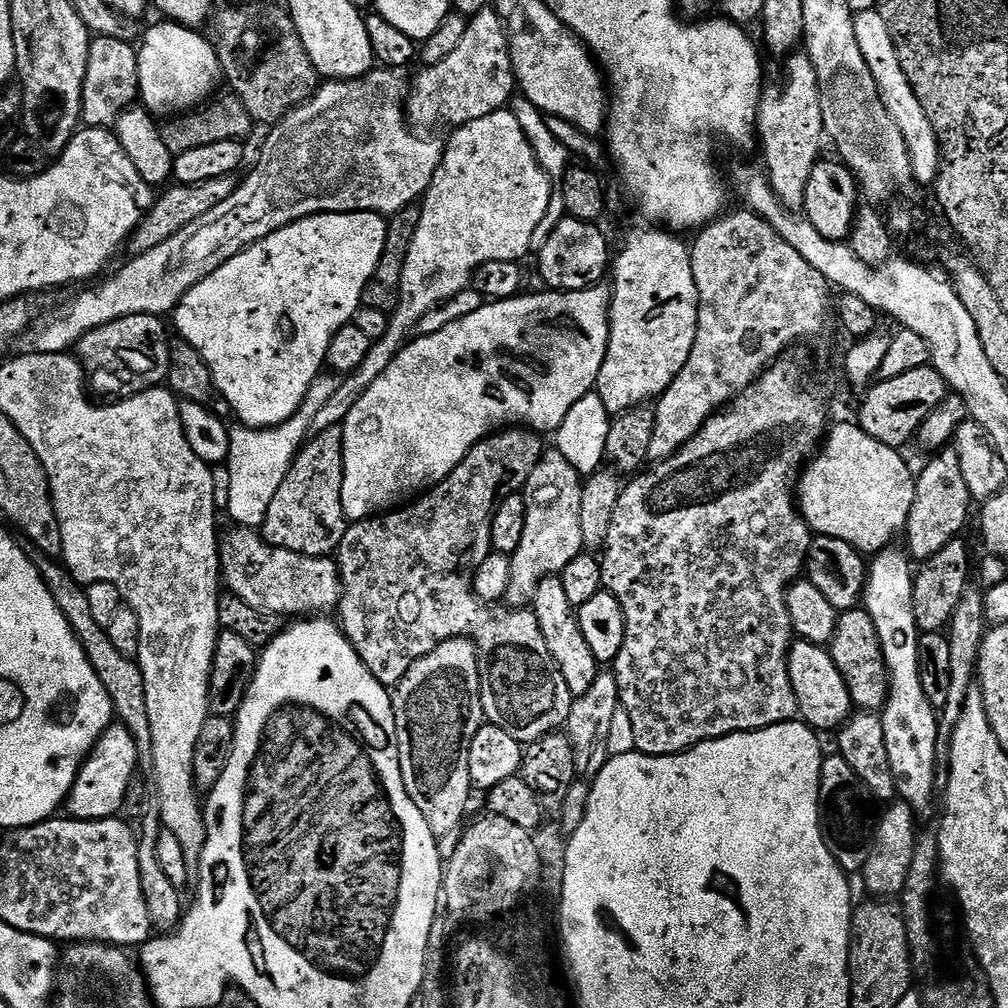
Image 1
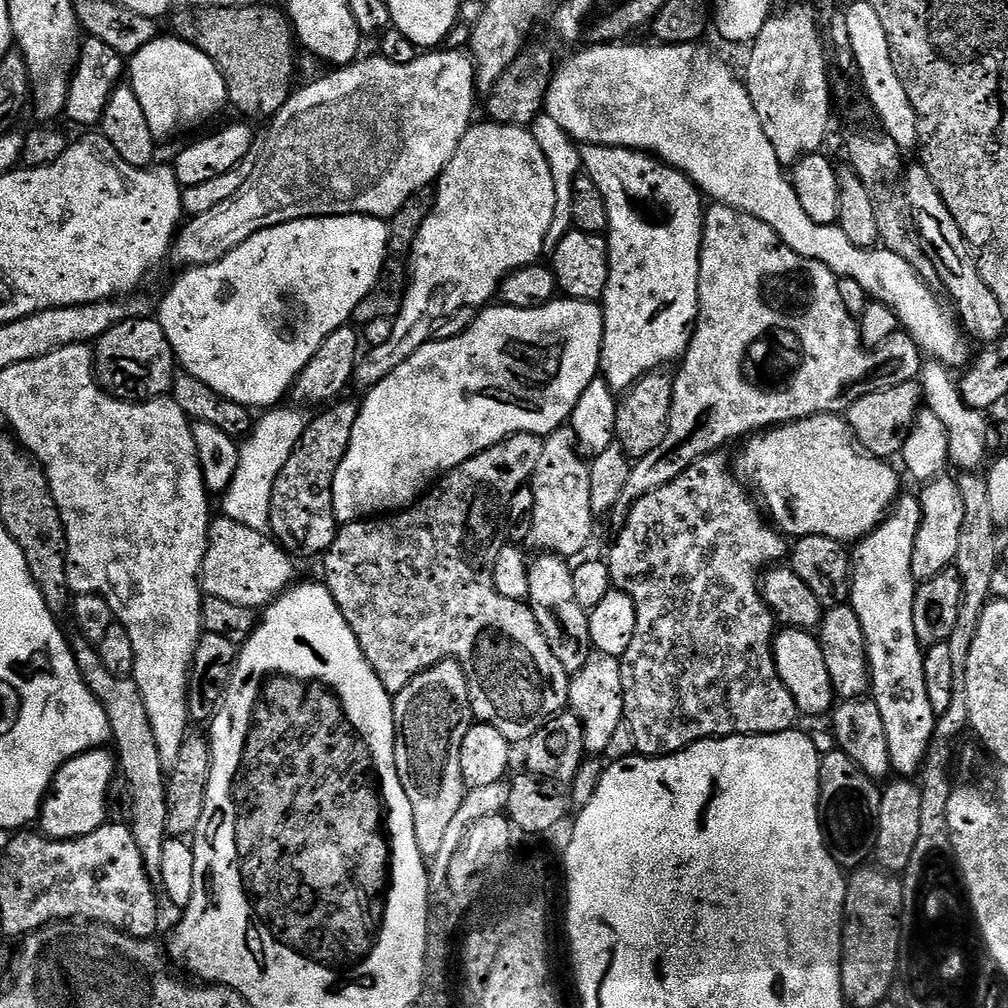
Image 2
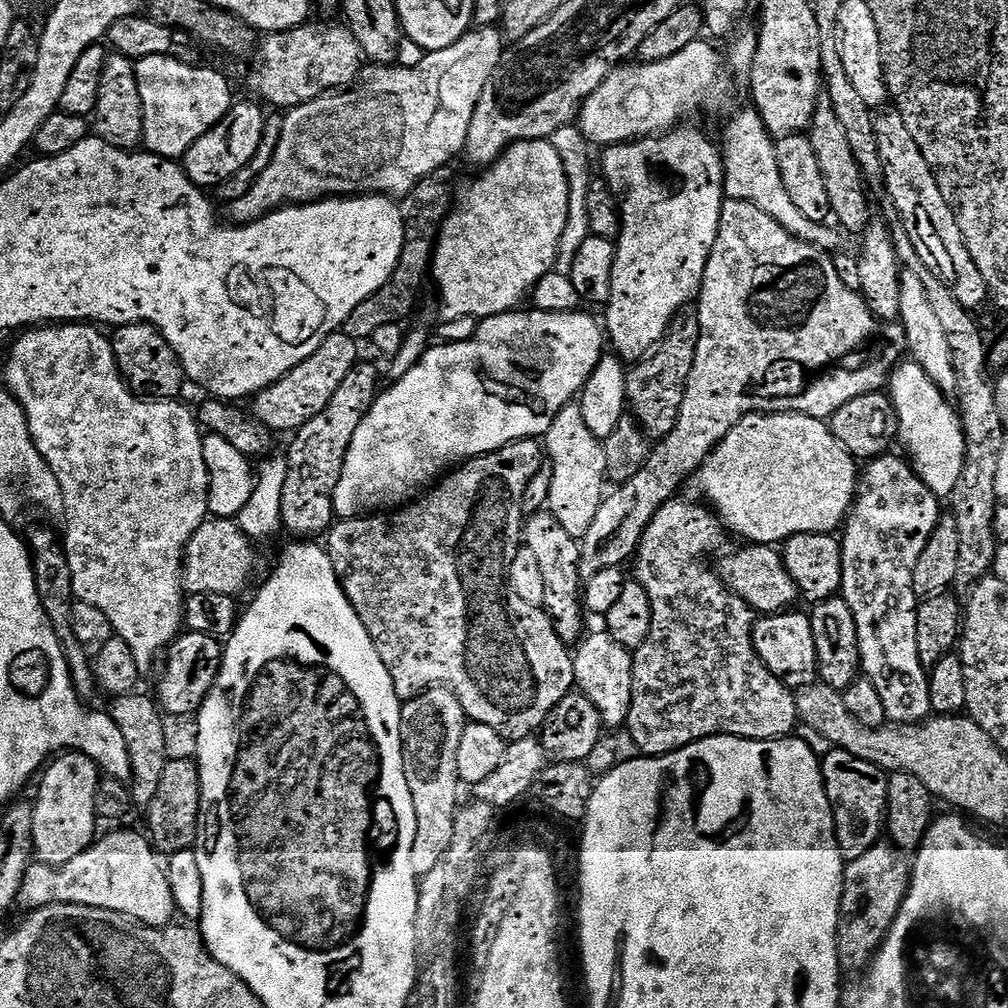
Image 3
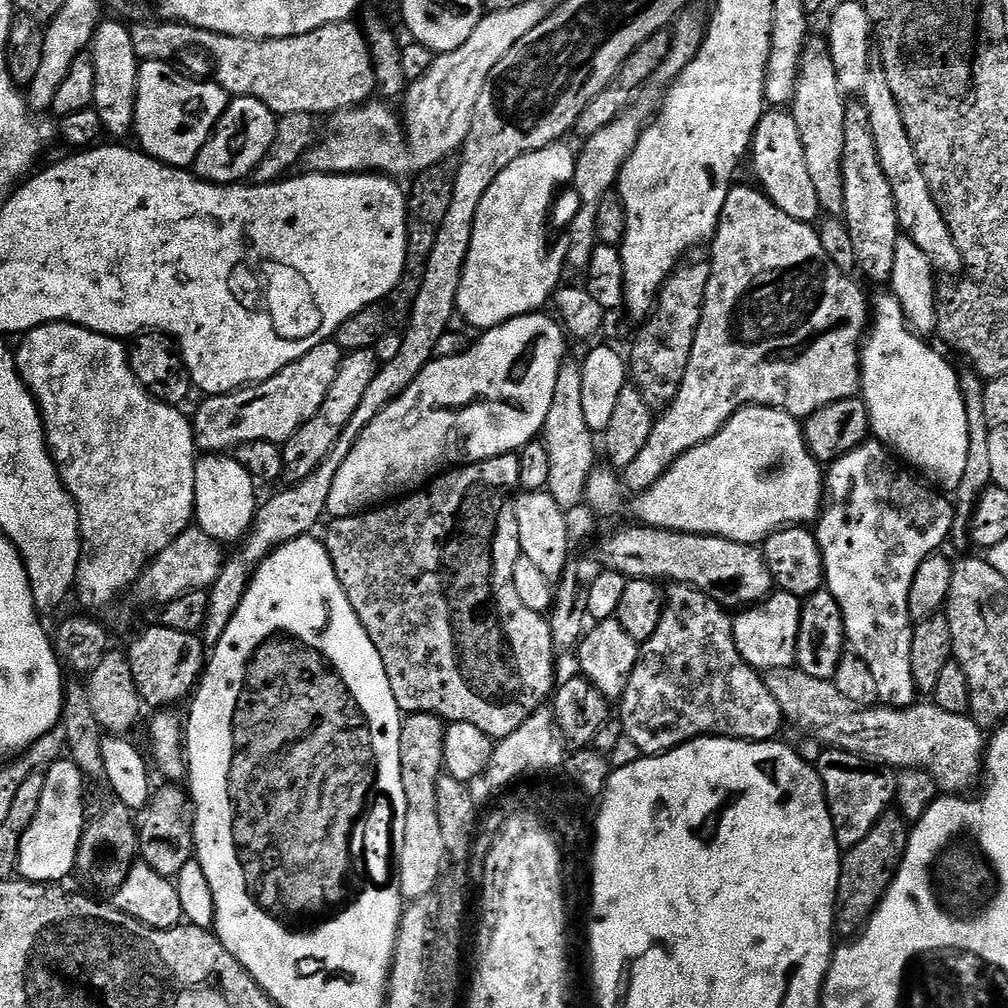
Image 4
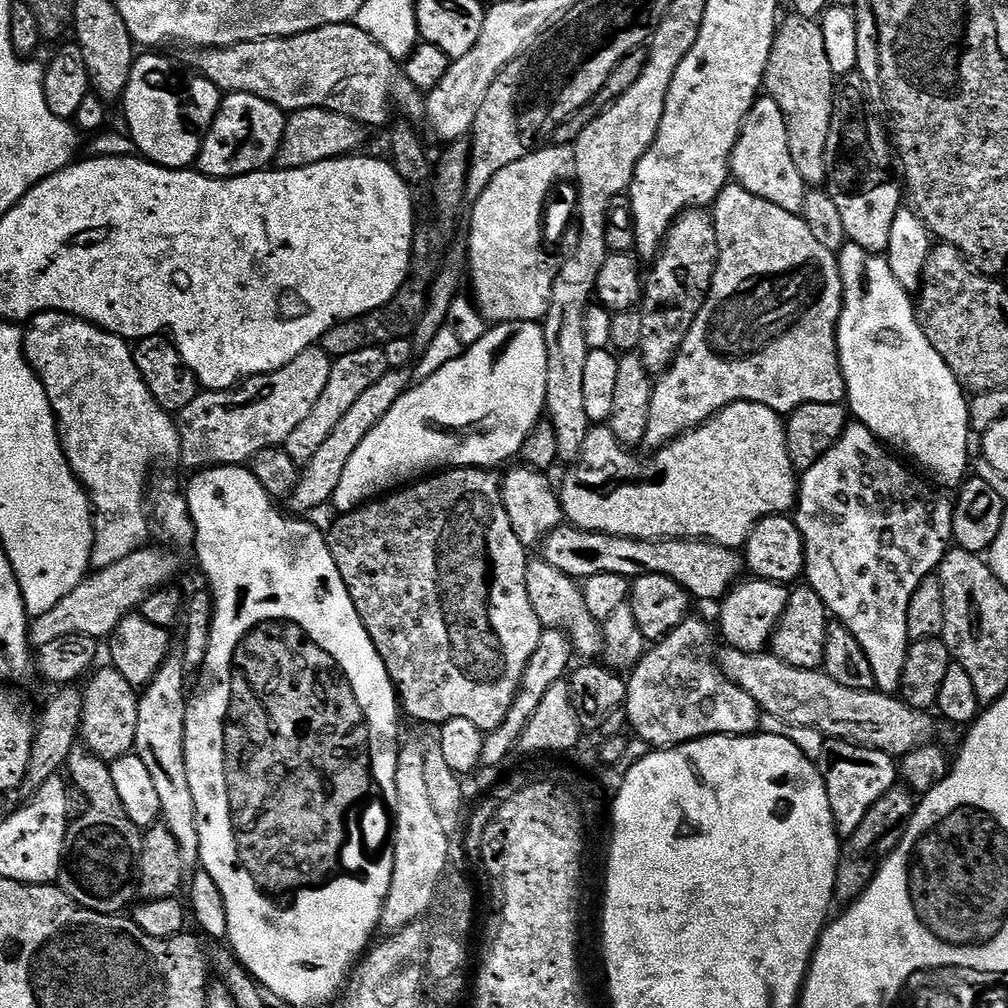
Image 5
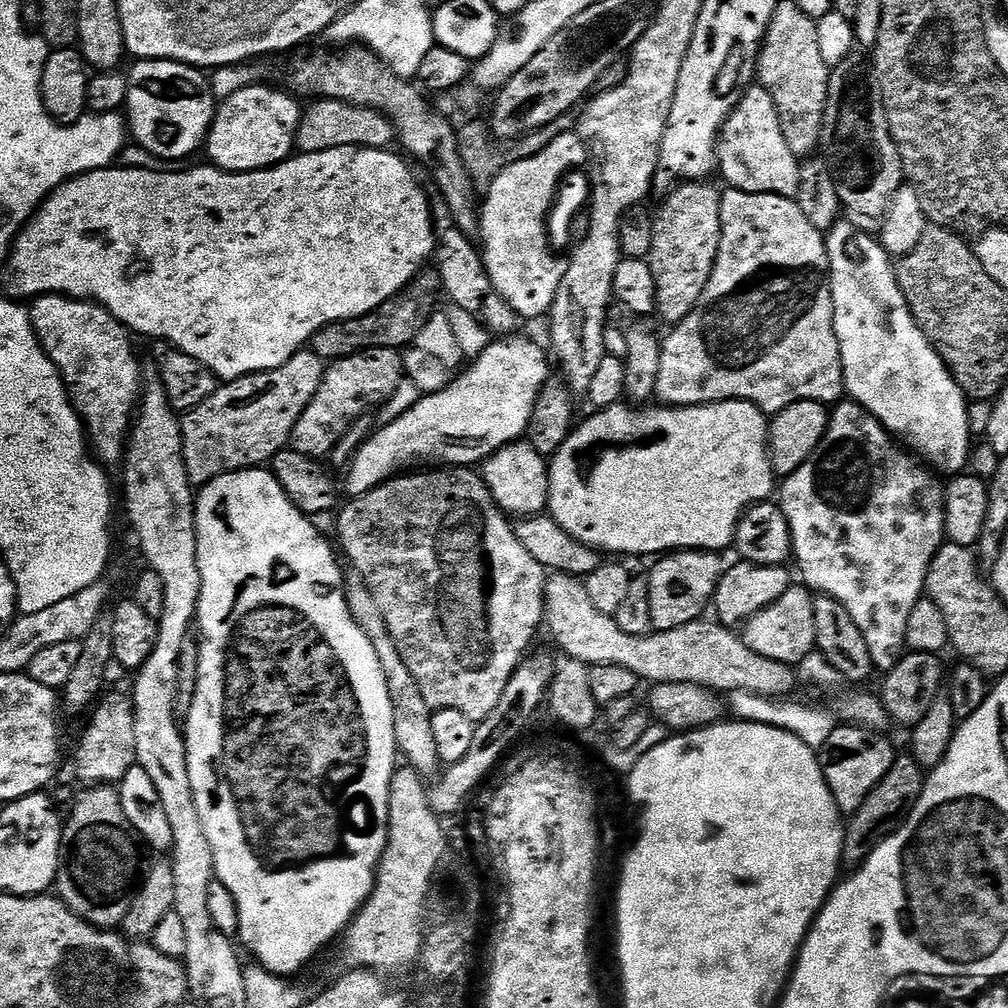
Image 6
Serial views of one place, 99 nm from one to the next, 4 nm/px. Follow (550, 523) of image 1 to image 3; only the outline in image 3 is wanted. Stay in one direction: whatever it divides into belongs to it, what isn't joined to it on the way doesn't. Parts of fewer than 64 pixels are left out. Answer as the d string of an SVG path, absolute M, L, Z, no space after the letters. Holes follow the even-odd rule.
M579 403L567 404L550 422L550 430L542 437L542 448L546 453L547 467L552 469L550 478L550 490L548 494L547 511L551 512L556 523L562 531L577 538L584 536L586 530L590 530L590 522L594 522L594 514L598 514L598 506L604 501L606 495L606 450L603 443L596 439L594 434L586 427L582 419L582 410Z

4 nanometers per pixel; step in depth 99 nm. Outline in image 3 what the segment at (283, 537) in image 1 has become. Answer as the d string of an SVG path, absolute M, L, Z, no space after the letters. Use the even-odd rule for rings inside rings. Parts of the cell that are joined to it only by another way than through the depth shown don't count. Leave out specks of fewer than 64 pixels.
M357 362L354 370L346 374L334 398L326 402L326 410L322 410L322 414L314 414L314 418L296 429L291 437L292 445L286 453L288 469L281 494L281 522L283 531L288 531L292 538L323 537L334 523L332 499L342 474L346 450L350 450L354 430L358 430L362 418L366 418L381 387L381 369L379 372L374 365L364 363Z

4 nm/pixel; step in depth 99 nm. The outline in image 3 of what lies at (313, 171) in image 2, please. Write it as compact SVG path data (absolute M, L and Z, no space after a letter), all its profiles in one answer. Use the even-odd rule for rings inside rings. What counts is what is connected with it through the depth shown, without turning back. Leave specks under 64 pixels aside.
M495 27L476 28L466 33L458 42L454 42L454 46L446 46L446 50L438 50L437 52L425 54L422 58L422 62L418 62L418 66L414 66L413 68L368 66L363 69L362 75L359 77L357 83L345 87L343 90L337 90L331 94L314 98L310 102L306 102L297 108L287 109L287 111L283 113L280 140L277 142L276 149L270 158L270 162L266 166L266 170L262 170L262 174L258 174L258 182L254 182L254 186L250 186L250 194L231 201L231 203L227 205L228 212L232 215L232 217L230 217L231 223L233 225L249 224L258 218L262 218L266 214L275 212L277 208L295 206L297 204L313 204L315 200L326 200L342 196L377 195L402 198L407 192L414 190L414 186L418 186L418 182L422 182L422 178L434 174L434 170L449 167L449 165L453 163L451 160L454 159L456 155L459 157L461 153L463 153L464 143L470 130L470 118L474 118L474 106L478 106L478 98L482 94L486 82L490 82L490 74L494 74L500 57L504 54L505 47L505 37L501 35Z

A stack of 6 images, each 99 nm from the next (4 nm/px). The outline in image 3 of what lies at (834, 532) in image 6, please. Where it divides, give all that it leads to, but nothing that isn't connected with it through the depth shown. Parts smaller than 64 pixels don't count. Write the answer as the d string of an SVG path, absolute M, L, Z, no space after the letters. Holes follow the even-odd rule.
M885 454L863 465L859 488L852 503L852 510L843 525L840 549L842 550L842 586L840 592L854 614L858 630L858 650L863 675L874 682L874 690L886 706L888 720L892 724L921 724L933 715L930 706L928 672L918 658L918 597L914 594L914 566L930 534L938 526L942 515L941 497L935 496L912 469L907 459Z

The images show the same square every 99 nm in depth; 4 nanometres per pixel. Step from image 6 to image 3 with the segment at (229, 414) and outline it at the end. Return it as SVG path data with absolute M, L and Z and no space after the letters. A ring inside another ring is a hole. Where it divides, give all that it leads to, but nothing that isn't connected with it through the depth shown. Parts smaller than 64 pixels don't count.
M342 330L330 333L326 342L322 342L322 346L318 346L318 350L314 350L314 354L306 358L306 362L294 366L294 370L287 372L278 382L256 393L251 401L252 416L273 433L295 433L296 429L310 422L314 414L322 414L322 410L326 410L326 402L334 398L334 393L345 380L346 374L350 374L350 370L354 370L354 366L361 359L360 348L357 340L350 338Z

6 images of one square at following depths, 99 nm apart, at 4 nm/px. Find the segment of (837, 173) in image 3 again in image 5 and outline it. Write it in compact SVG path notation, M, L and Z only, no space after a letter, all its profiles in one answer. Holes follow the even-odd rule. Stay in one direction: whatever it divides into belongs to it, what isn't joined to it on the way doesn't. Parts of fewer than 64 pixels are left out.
M795 14L779 21L776 37L764 71L763 91L778 102L778 110L786 118L790 134L790 154L804 183L820 186L828 179L826 146L830 142L830 126L834 118L834 94L838 77L830 70L826 54L826 38L822 38L819 19L811 20Z

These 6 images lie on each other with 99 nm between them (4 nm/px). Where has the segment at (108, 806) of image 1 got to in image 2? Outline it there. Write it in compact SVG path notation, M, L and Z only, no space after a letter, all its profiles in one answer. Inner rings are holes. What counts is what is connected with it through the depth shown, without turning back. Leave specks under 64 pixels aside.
M107 747L72 756L70 762L60 767L55 782L44 797L44 807L38 817L39 831L49 840L73 840L94 834L94 830L109 819L108 791L112 788L112 779L117 776L116 757Z

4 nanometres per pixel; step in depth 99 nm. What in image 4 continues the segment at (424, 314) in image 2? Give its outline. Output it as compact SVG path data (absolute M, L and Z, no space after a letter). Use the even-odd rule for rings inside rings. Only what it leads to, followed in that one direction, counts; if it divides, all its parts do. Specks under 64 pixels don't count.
M557 142L542 150L522 154L522 158L514 158L514 162L510 162L510 166L494 178L478 206L470 250L462 270L462 282L458 286L456 310L479 330L496 328L508 320L540 312L543 304L553 299L553 293L562 284L560 275L566 272L565 261L548 257L548 207L552 204L556 188L563 184L571 185L576 179L577 153L571 152L566 145Z

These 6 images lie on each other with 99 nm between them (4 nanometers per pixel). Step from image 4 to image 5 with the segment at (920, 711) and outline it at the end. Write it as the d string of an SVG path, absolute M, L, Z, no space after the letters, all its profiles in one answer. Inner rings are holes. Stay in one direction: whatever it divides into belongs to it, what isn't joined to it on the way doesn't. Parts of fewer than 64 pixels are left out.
M729 647L723 651L718 656L720 669L758 702L761 713L782 718L782 722L817 728L825 738L848 740L899 758L925 743L936 728L929 713L914 710L895 695L838 686L823 670L795 668L767 651L743 652Z

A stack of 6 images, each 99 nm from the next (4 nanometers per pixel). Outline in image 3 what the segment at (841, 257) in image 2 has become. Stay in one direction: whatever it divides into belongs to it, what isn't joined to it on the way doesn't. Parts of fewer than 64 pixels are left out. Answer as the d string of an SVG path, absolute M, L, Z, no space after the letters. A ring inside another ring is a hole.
M704 38L661 61L625 62L580 105L578 127L593 145L627 144L646 136L663 134L679 125L683 116L699 108L712 108L724 100L726 64ZM748 106L745 112L736 112L729 118L728 125L724 128L722 159L724 162L724 195L727 199L750 202L758 206L758 210L770 214L770 218L774 218L778 226L782 226L787 232L806 241L807 244L813 244L815 248L823 248L829 254L835 253L841 247L841 233L835 227L832 229L828 228L827 223L810 222L810 218L805 218L802 210L794 206L790 194L786 194L786 186L782 186L782 174L778 170L773 137L757 114L755 107Z

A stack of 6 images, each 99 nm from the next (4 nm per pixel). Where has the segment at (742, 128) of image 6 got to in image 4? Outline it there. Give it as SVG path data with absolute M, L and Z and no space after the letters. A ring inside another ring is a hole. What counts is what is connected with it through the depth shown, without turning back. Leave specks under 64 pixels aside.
M768 110L752 133L750 161L756 167L759 187L778 210L790 214L803 224L819 221L822 209L814 181L810 179L810 169L806 167L806 153L802 150L802 138L798 135L798 122L794 122L791 111Z

